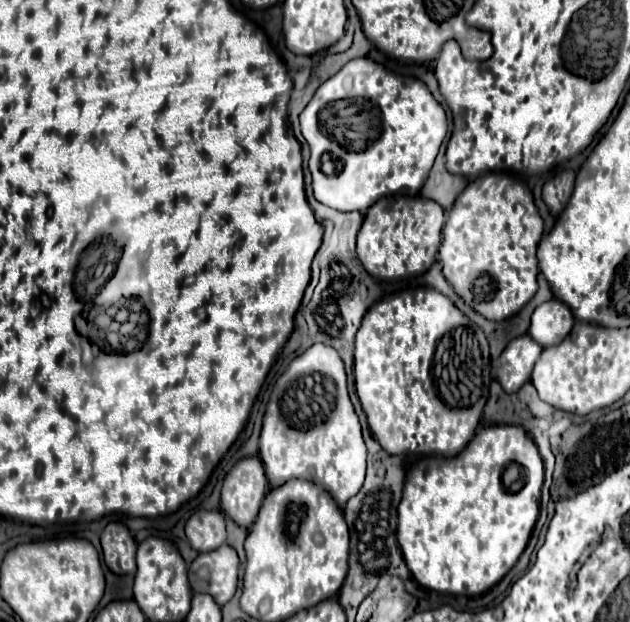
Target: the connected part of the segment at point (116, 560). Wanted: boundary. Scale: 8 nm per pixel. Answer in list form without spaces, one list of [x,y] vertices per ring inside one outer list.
[[[109,523],[101,533],[101,547],[105,565],[115,575],[135,573],[135,551],[137,543],[123,523]]]

